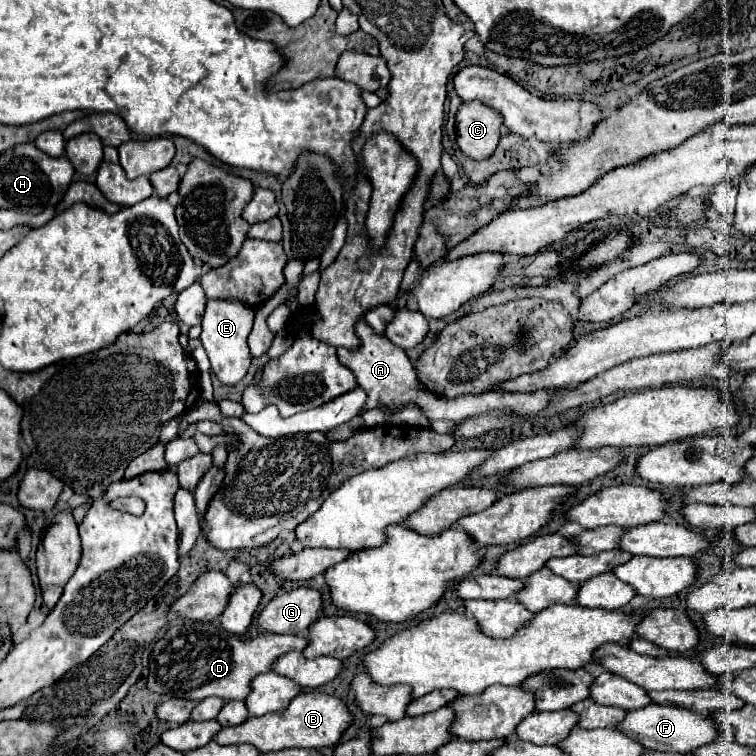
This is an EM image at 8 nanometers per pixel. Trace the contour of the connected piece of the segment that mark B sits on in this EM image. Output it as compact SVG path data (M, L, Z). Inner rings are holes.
M300 692L284 710L264 714L260 718L248 718L238 726L222 728L214 742L218 744L252 744L260 752L276 752L284 748L324 748L334 746L342 732L350 726L352 716L346 704L330 694L322 692Z

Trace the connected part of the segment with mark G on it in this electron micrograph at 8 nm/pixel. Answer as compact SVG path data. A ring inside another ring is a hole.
M312 588L280 592L268 602L268 606L262 608L258 616L258 630L270 634L306 636L308 626L316 620L316 612L320 608L320 594Z

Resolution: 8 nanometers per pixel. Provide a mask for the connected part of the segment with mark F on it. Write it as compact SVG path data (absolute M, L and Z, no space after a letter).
M648 704L640 710L630 710L626 718L618 722L614 728L622 734L628 734L632 740L636 740L648 750L680 752L680 754L690 754L692 748L714 742L714 738L718 736L718 730L710 718L694 714L678 706L660 706L660 704Z

